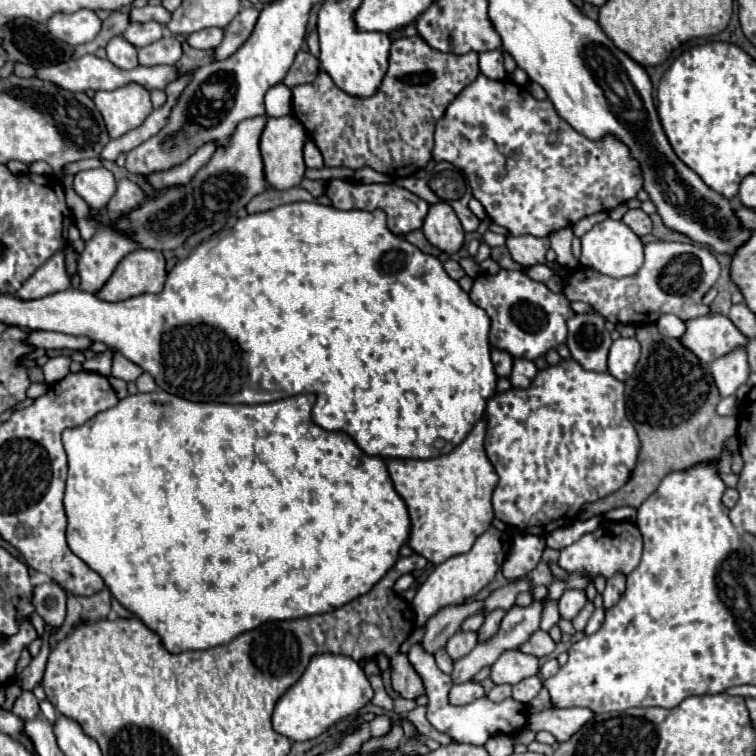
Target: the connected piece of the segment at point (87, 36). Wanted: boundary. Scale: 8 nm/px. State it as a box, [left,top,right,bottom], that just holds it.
[47,9,101,45]

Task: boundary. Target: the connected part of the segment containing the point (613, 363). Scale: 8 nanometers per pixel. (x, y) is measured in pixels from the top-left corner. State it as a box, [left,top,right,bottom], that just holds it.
[609,337,641,381]

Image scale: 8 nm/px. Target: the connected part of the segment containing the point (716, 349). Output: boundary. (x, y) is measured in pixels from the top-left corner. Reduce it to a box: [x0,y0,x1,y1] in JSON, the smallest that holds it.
[681,313,747,363]

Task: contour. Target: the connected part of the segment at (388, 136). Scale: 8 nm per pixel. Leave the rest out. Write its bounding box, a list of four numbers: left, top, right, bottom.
[291,35,477,179]

